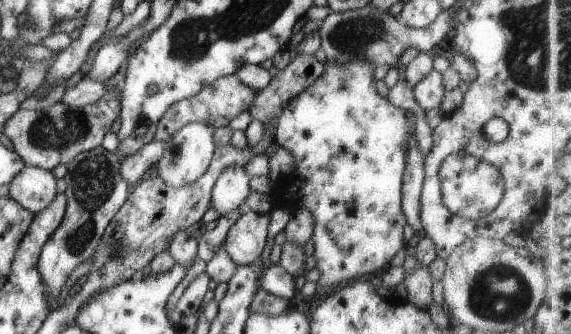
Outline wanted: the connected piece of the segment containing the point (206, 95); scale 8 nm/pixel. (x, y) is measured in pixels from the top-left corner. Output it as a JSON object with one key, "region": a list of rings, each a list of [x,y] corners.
{"region":[[[234,74],[224,75],[212,81],[210,85],[204,85],[196,95],[192,95],[187,99],[180,99],[176,103],[168,105],[168,109],[158,119],[153,139],[157,141],[168,140],[180,127],[196,121],[206,123],[212,129],[228,126],[232,119],[242,111],[248,110],[250,103],[254,101],[254,95],[258,95],[258,91],[253,91],[250,87],[246,87],[242,81],[238,81]]]}

